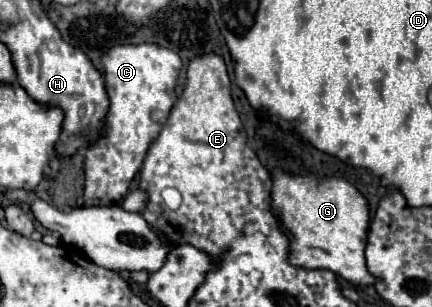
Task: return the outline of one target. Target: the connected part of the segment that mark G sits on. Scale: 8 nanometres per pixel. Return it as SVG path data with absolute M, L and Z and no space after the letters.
M275 171L271 207L281 219L281 227L289 237L293 265L307 269L329 269L345 281L367 287L379 279L365 267L365 247L369 229L369 203L345 179L317 181L313 175L289 175Z

